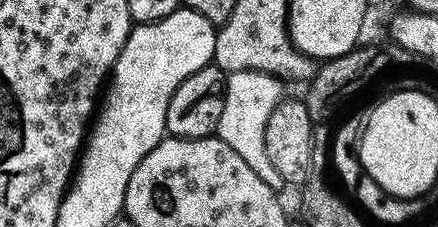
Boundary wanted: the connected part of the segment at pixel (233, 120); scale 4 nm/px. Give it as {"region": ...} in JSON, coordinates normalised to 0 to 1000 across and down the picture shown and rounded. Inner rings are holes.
{"region":[[[566,304],[521,326],[514,344],[509,507],[500,507],[493,577],[493,599],[502,604],[509,630],[518,630],[518,648],[527,648],[527,665],[537,665],[537,683],[546,683],[546,700],[555,700],[555,718],[564,718],[564,736],[573,736],[573,753],[582,753],[582,771],[591,771],[591,789],[610,806],[610,824],[635,841],[648,837],[653,806],[646,771],[628,753],[619,700],[610,700],[605,581],[628,471],[646,436],[642,374],[646,379],[644,344],[621,339],[600,313]]]}

